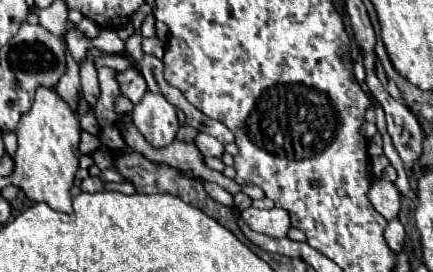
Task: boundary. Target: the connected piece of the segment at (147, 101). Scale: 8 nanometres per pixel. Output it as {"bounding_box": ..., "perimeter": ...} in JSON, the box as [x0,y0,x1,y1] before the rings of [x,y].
{"bounding_box":[131,91,179,149],"perimeter":[[[147,91],[143,99],[135,105],[131,119],[133,119],[133,125],[147,139],[147,143],[153,145],[155,149],[167,147],[179,131],[175,107],[167,103],[167,99],[159,93],[155,95]]]}

